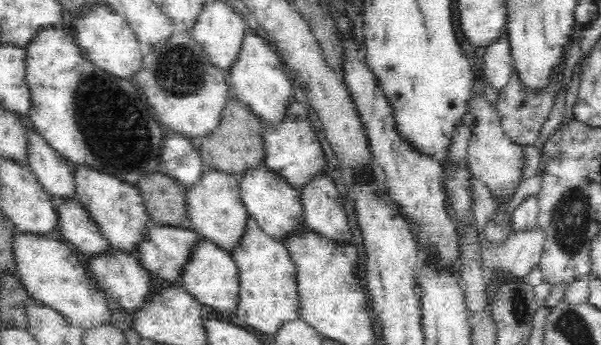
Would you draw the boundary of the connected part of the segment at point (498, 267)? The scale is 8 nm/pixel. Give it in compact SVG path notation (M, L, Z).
M538 226L532 232L512 235L502 242L490 242L484 234L479 237L479 252L482 255L481 269L484 272L484 276L486 276L486 305L490 309L490 314L492 314L491 311L494 305L496 305L496 300L494 299L498 297L498 289L502 285L506 285L508 279L515 279L515 281L525 280L532 269L538 266L543 254L544 239L544 233Z

